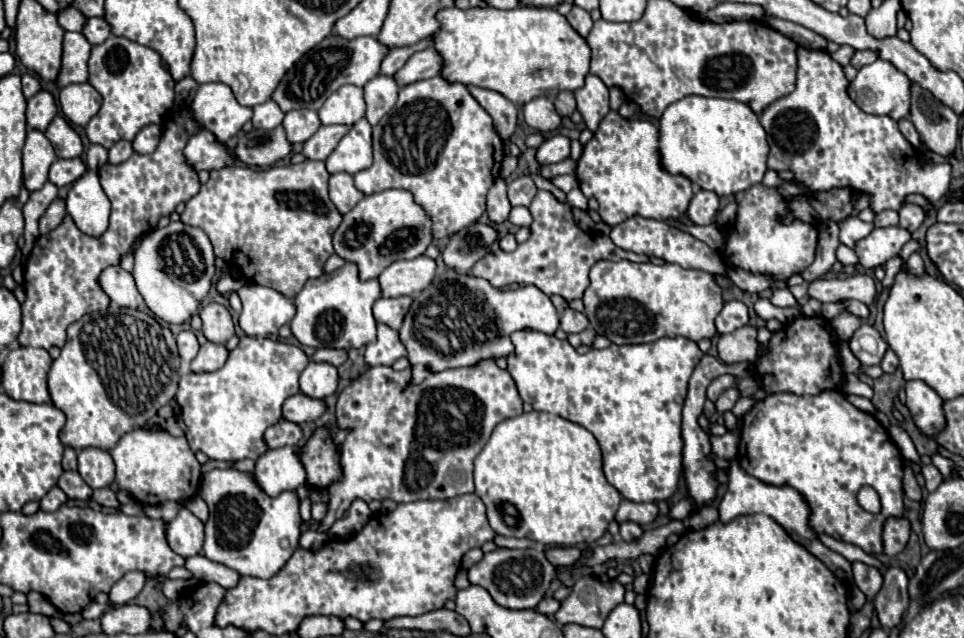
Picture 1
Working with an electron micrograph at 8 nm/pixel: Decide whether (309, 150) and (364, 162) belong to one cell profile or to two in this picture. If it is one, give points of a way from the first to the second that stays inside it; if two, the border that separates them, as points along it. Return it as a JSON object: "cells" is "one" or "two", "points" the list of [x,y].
{"cells":"two","points":[[325,161],[334,151],[338,142],[348,133],[350,126]]}

